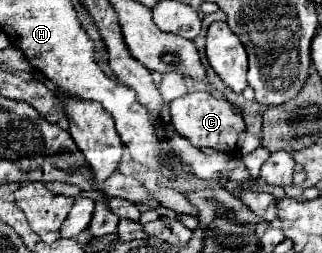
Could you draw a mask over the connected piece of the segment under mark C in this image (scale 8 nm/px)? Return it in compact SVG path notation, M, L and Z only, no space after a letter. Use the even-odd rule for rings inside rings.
M191 92L171 102L171 124L173 128L185 136L191 138L193 146L197 148L215 148L221 152L231 152L237 146L239 132L245 130L245 122L241 116L237 116L231 108L231 104L223 98L215 98L209 92Z

